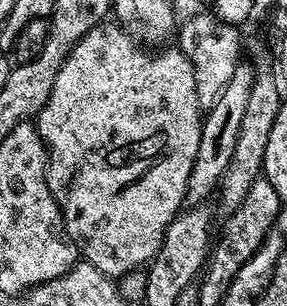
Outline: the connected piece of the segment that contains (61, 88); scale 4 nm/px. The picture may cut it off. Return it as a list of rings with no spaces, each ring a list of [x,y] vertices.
[[[102,22],[95,25],[91,31],[83,34],[81,41],[69,51],[69,57],[63,62],[59,74],[55,74],[55,86],[51,90],[51,98],[47,98],[47,102],[37,113],[35,123],[37,132],[41,135],[41,141],[47,149],[45,181],[55,202],[61,207],[61,221],[65,224],[65,232],[70,241],[77,245],[78,253],[88,264],[95,266],[104,276],[120,278],[129,272],[144,269],[148,265],[154,254],[161,249],[167,226],[172,222],[173,217],[182,211],[186,203],[187,178],[191,178],[191,166],[195,166],[195,153],[199,151],[203,109],[197,97],[195,70],[189,59],[181,52],[180,47],[173,46],[166,52],[153,52],[148,56],[133,41],[132,31],[126,30],[120,23],[109,23]]]

